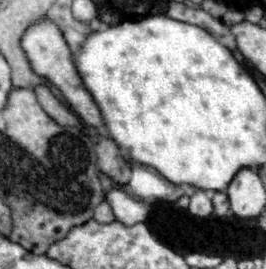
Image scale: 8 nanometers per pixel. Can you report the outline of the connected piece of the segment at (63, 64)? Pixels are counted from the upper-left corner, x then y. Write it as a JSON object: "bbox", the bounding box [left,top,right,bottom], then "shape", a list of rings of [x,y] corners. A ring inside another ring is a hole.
{"bbox":[21,20,103,126],"shape":[[[41,20],[37,24],[33,24],[25,34],[23,34],[23,40],[21,40],[21,46],[31,62],[31,68],[39,74],[39,76],[45,76],[51,84],[55,84],[61,94],[65,96],[65,100],[69,102],[69,106],[73,108],[73,112],[89,126],[103,126],[103,118],[101,118],[101,112],[99,108],[95,106],[95,100],[91,98],[89,90],[83,86],[83,80],[79,78],[79,72],[75,70],[75,62],[73,62],[73,54],[63,38],[63,34],[59,32],[59,28],[51,22],[51,20]]]}

